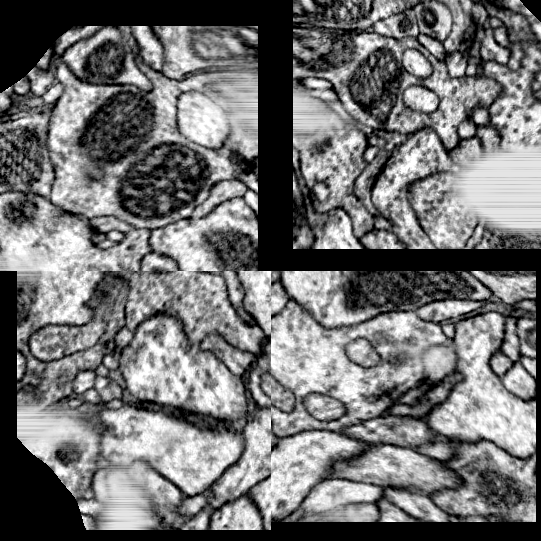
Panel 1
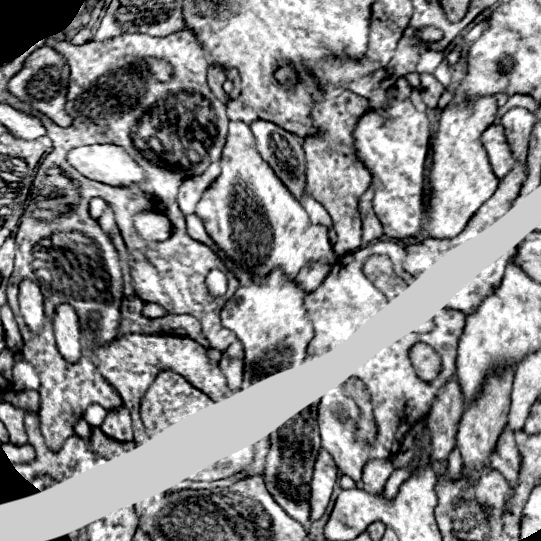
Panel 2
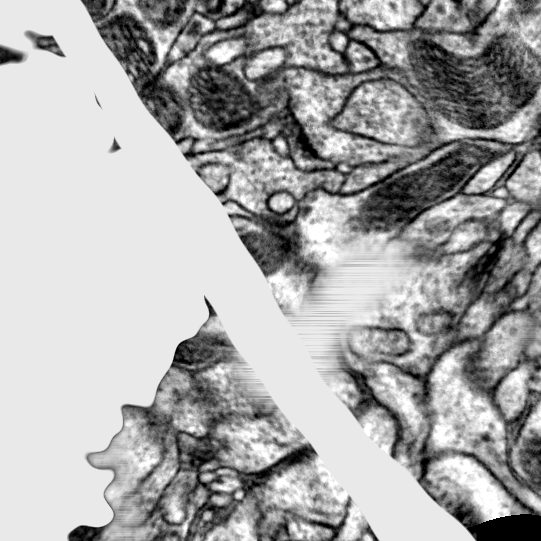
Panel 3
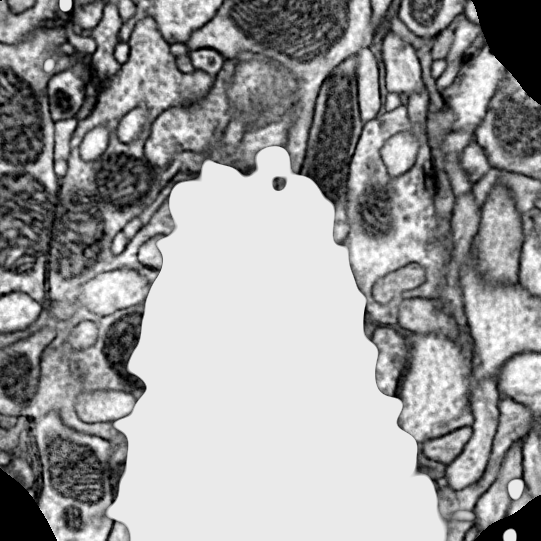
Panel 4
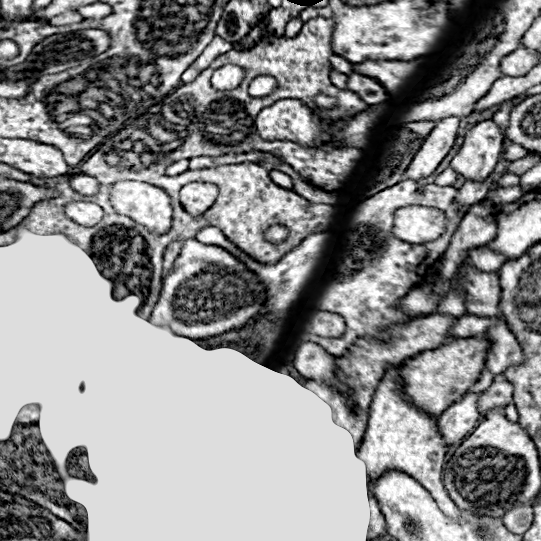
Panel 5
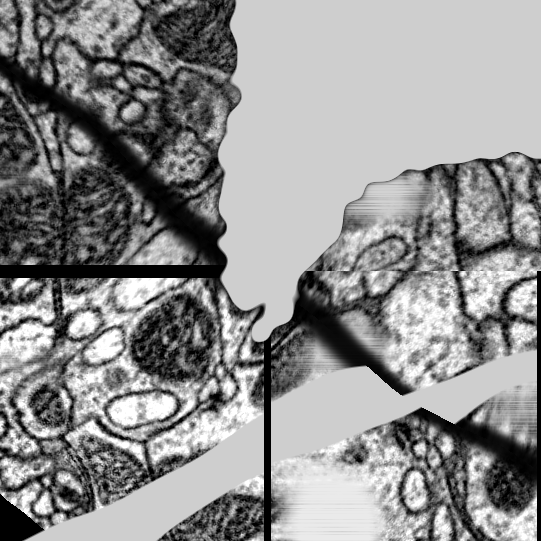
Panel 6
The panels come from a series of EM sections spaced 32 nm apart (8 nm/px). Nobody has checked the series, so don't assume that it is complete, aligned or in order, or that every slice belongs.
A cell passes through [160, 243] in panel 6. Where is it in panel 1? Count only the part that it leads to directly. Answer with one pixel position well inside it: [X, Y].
[203, 122]

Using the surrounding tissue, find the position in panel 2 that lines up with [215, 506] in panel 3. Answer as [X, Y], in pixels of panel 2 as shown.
[448, 70]

